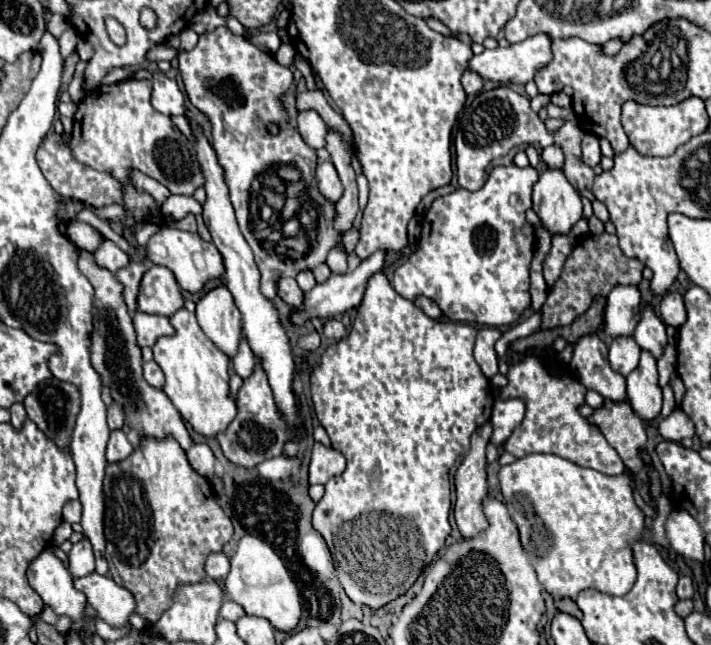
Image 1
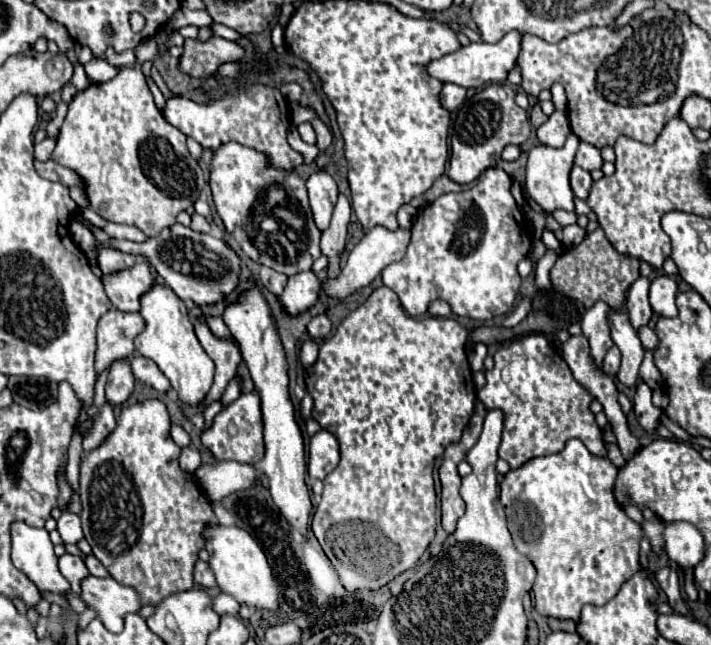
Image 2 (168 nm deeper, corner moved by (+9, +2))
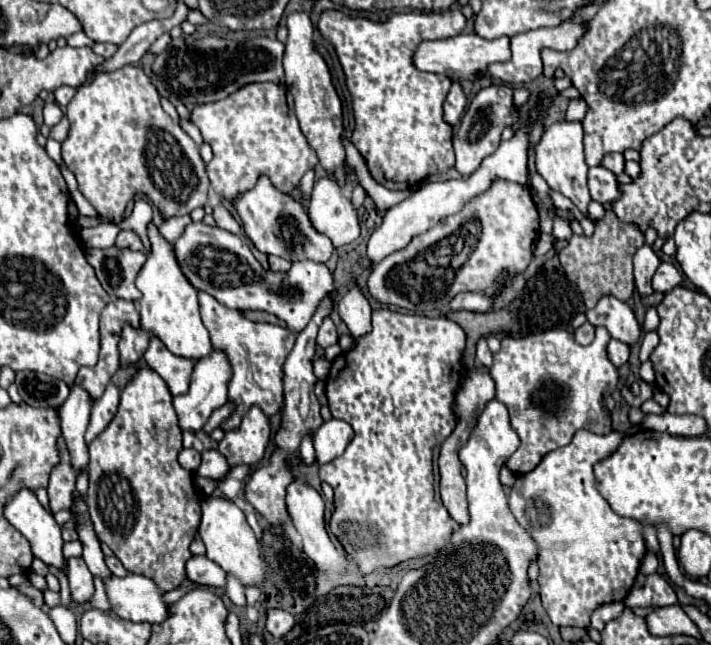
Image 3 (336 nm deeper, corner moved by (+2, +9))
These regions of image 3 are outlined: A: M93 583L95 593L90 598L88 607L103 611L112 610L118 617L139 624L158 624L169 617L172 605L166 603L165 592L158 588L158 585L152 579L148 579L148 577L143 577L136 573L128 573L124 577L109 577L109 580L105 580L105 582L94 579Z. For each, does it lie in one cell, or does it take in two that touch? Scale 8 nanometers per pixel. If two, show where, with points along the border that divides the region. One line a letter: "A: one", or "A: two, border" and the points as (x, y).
A: two, border (104, 582), (104, 590), (111, 609)

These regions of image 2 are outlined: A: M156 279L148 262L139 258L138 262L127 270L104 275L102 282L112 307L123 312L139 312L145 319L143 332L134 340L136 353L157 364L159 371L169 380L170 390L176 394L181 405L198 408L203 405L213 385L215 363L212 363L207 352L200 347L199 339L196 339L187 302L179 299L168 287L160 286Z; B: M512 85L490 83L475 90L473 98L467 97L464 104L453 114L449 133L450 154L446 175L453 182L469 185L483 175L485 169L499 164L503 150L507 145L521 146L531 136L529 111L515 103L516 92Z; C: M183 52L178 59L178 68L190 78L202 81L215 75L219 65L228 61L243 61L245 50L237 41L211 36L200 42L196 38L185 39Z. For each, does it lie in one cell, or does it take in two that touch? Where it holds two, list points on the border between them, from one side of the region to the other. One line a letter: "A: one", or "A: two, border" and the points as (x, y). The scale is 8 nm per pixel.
A: two, border (155, 282), (140, 298), (139, 311)
B: one
C: one

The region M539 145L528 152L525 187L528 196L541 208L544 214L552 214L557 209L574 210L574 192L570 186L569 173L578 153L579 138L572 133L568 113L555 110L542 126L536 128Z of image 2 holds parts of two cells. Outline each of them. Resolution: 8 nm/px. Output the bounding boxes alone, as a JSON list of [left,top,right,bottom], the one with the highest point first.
[[536,110,572,148],[525,133,579,214]]

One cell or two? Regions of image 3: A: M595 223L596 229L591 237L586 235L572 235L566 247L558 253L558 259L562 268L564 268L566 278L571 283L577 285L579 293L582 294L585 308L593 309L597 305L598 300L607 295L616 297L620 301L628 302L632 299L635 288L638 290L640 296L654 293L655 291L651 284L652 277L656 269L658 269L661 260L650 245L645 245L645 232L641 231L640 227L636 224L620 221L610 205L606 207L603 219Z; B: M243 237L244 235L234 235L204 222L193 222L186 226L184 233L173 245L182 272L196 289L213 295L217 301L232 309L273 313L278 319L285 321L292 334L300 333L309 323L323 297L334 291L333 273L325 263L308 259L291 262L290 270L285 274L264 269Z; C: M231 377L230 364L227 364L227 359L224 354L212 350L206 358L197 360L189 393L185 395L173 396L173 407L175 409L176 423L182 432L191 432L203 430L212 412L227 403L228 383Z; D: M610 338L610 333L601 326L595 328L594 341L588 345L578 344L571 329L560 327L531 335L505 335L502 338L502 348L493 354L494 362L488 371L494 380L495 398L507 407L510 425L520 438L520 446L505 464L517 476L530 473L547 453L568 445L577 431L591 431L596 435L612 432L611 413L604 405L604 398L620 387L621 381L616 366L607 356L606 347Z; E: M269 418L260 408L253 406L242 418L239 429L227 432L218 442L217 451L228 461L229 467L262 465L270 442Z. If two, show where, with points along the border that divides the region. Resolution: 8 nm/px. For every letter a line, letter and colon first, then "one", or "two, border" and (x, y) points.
A: two, border (644, 245), (632, 257), (632, 273), (635, 287)
B: one
C: one
D: one
E: one

